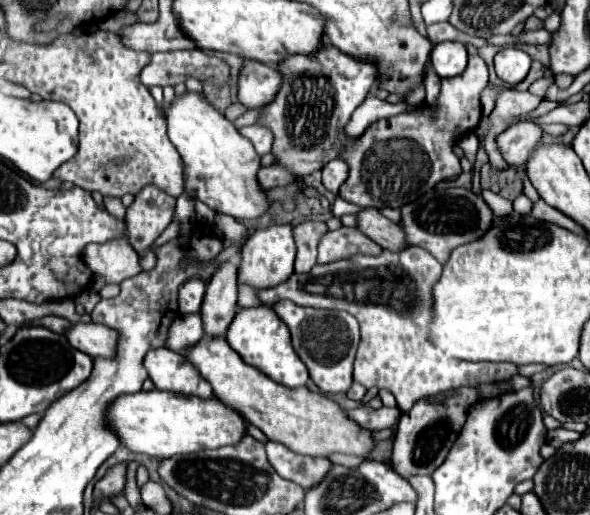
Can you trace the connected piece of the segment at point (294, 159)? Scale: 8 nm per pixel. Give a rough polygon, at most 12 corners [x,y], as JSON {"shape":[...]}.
{"shape":[[322,40],[282,58],[258,108],[274,164],[308,176],[358,140],[344,128],[376,60]]}

